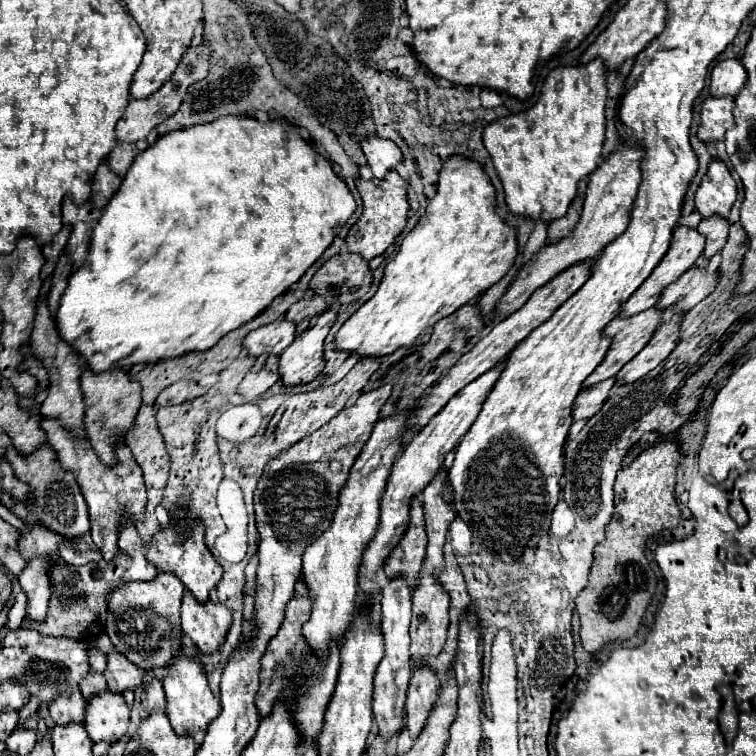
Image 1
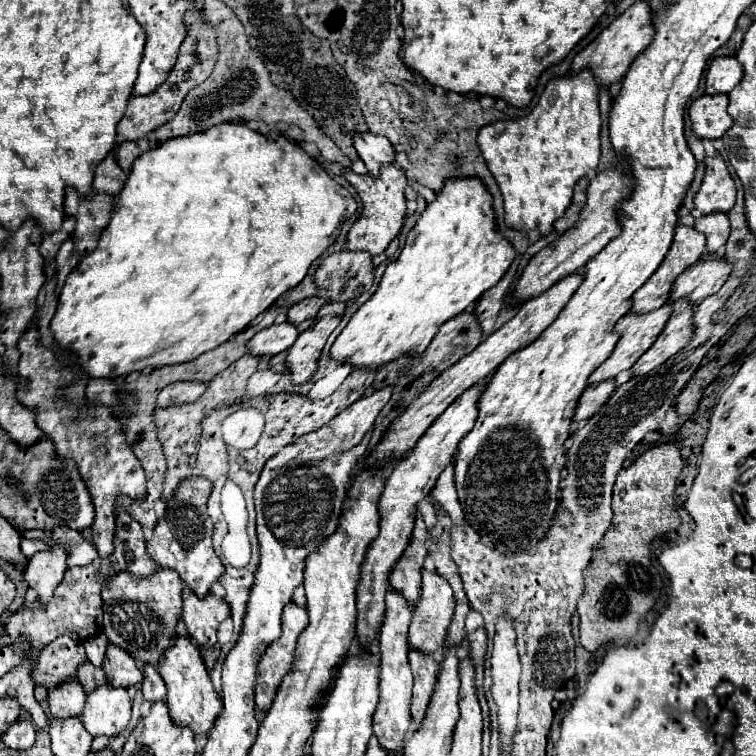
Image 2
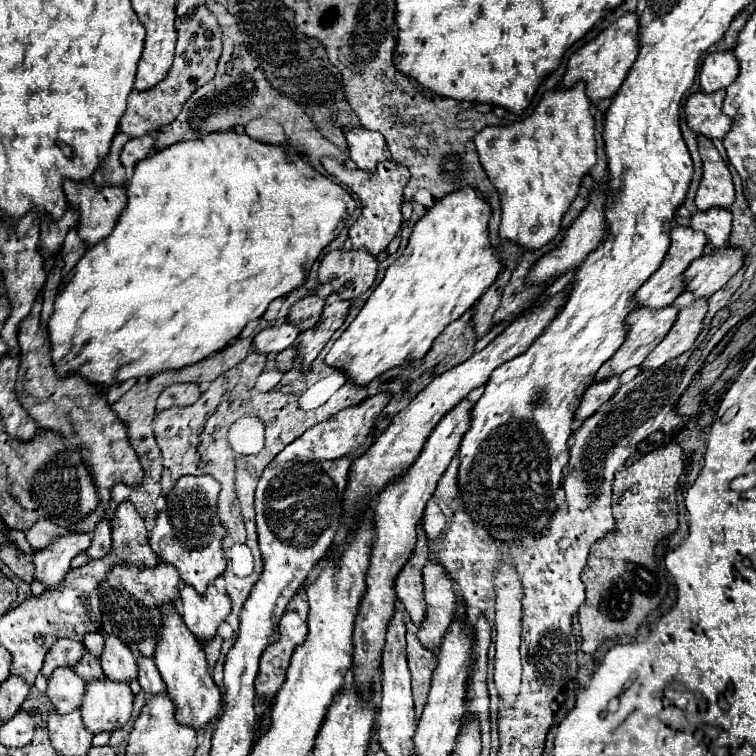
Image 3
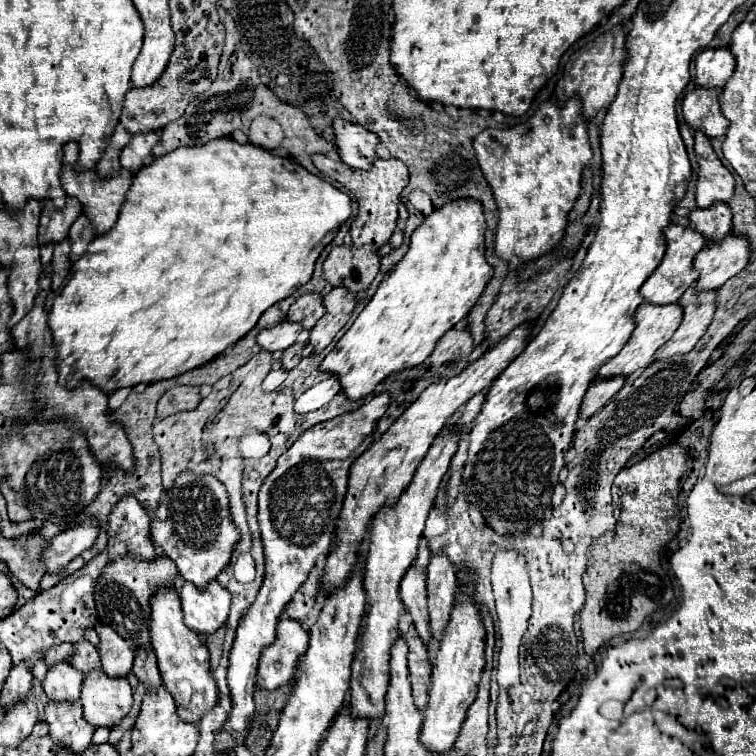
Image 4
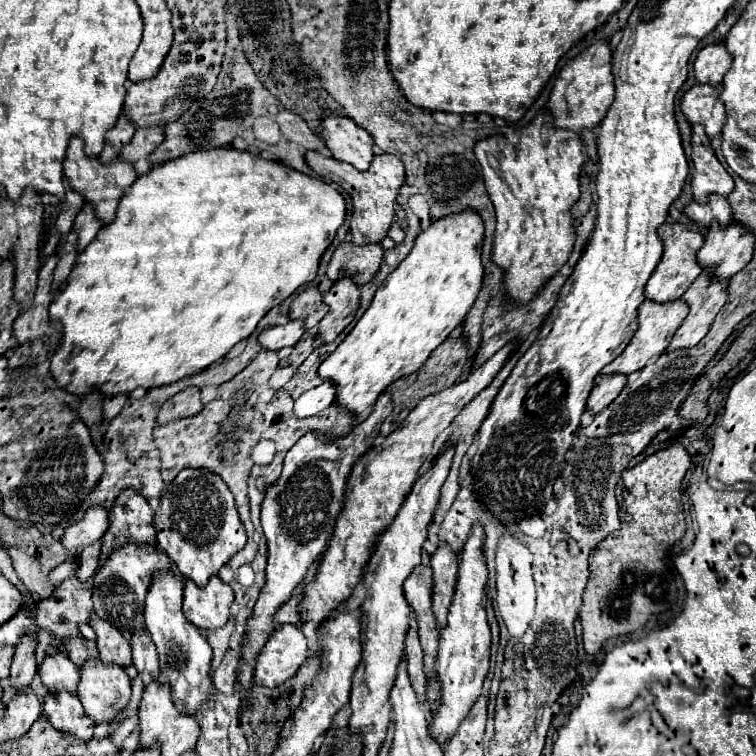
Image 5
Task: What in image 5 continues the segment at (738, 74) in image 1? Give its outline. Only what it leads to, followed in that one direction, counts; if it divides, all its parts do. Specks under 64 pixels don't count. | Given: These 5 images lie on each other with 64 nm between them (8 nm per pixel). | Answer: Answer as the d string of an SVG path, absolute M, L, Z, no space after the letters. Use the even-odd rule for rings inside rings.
M712 44L704 46L696 60L694 60L694 74L700 84L710 84L710 86L720 86L728 66L732 66L732 56L726 50L724 44Z

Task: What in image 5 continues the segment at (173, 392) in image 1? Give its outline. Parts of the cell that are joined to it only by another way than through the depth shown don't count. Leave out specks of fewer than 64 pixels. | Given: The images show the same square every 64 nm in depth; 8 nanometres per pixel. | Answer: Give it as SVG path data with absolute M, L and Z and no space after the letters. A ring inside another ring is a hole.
M186 388L182 392L178 392L176 396L168 398L158 412L158 424L166 424L170 420L176 418L184 418L184 416L194 416L202 410L202 402L200 402L200 390L198 388Z

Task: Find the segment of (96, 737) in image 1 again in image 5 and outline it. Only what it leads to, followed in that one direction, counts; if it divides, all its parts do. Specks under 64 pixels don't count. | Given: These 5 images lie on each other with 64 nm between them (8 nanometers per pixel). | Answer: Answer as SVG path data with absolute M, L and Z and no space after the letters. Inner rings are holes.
M86 662L80 668L78 698L90 720L112 722L130 702L130 678L116 664Z

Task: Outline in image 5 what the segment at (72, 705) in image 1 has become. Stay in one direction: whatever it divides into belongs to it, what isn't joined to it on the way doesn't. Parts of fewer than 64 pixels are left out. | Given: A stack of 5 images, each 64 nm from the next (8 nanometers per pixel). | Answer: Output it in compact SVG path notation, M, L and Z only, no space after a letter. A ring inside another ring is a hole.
M58 652L54 656L44 658L40 666L40 678L50 694L56 694L62 690L76 694L78 680L80 680L80 668L74 666L72 660L64 652Z

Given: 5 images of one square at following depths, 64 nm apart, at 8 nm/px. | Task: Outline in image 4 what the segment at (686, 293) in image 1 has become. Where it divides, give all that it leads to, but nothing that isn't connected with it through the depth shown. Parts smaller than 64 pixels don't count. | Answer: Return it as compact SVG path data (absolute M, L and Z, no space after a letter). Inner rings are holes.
M730 234L720 244L710 244L694 258L694 270L700 274L696 290L718 290L728 278L736 276L750 260L750 248L744 238Z

